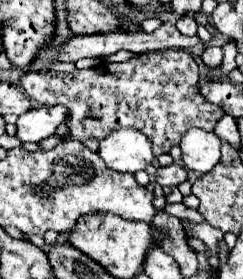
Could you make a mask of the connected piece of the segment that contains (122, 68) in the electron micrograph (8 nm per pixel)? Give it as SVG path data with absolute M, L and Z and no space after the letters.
M163 50L163 52L145 52L139 54L139 58L129 60L129 62L105 62L89 70L79 70L75 74L65 74L65 72L27 72L21 78L21 86L25 94L45 106L53 104L63 104L69 108L69 130L71 134L67 138L85 142L89 138L105 138L109 132L119 130L119 128L135 128L149 136L153 140L153 152L155 156L169 152L173 146L179 144L181 136L191 128L202 128L212 132L215 125L225 112L217 108L215 104L209 104L201 92L197 92L199 84L199 64L197 60L183 50Z

